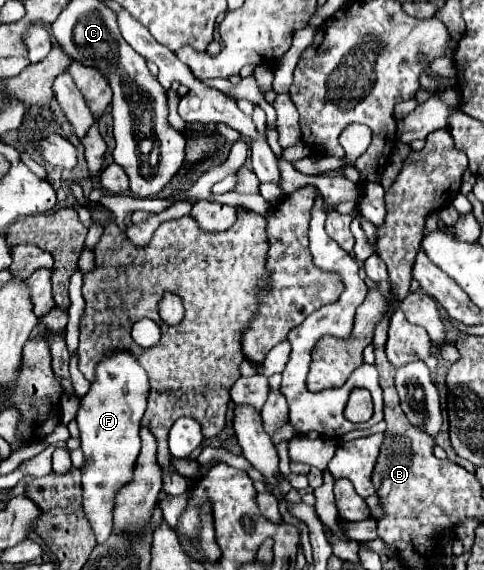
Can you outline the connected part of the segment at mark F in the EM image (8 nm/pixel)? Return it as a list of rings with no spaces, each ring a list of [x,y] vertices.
[[[106,351],[94,371],[90,391],[80,399],[76,423],[80,427],[82,451],[86,457],[82,465],[84,513],[98,543],[104,543],[112,531],[114,493],[132,479],[134,461],[140,451],[140,419],[146,411],[148,393],[148,375],[138,359],[134,359],[130,351]]]

